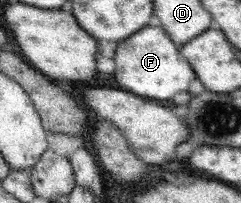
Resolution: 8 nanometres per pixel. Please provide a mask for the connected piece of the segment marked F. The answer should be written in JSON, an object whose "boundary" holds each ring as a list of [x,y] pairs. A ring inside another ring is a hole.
{"boundary":[[[147,26],[129,39],[118,42],[114,62],[116,68],[113,77],[119,87],[149,99],[157,97],[167,101],[177,93],[187,92],[189,83],[197,77],[193,66],[181,54],[181,44],[177,44],[161,26]]]}

